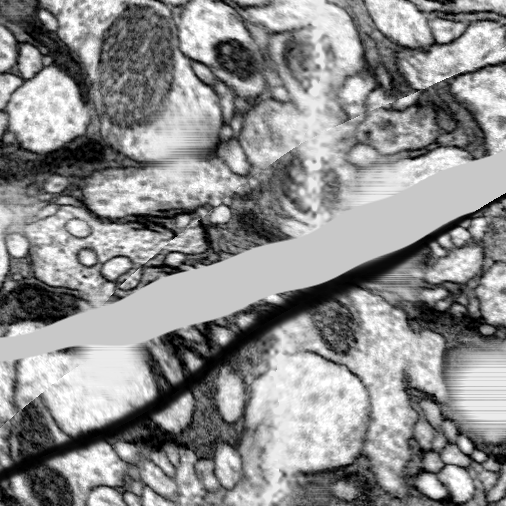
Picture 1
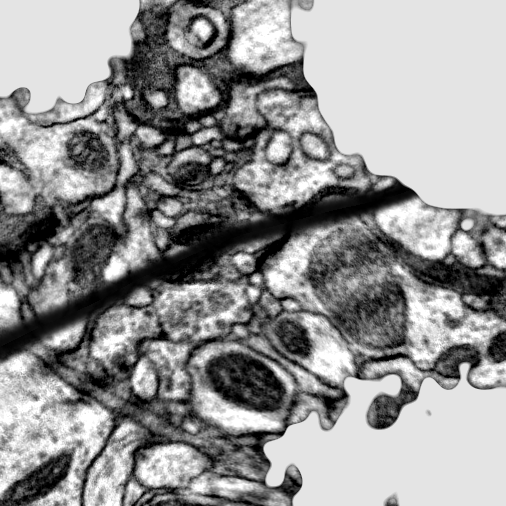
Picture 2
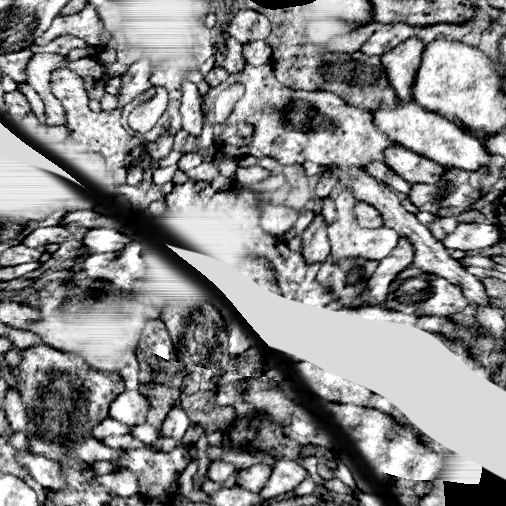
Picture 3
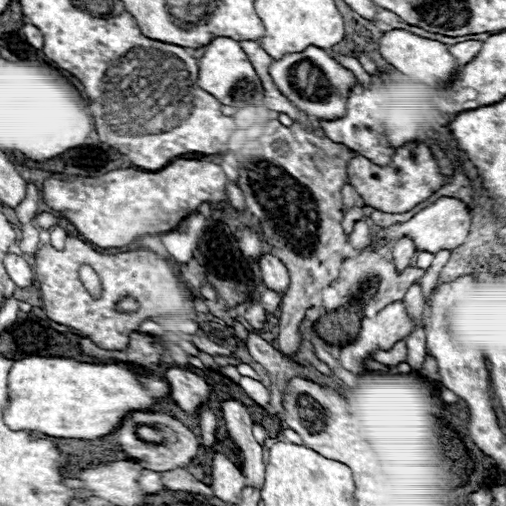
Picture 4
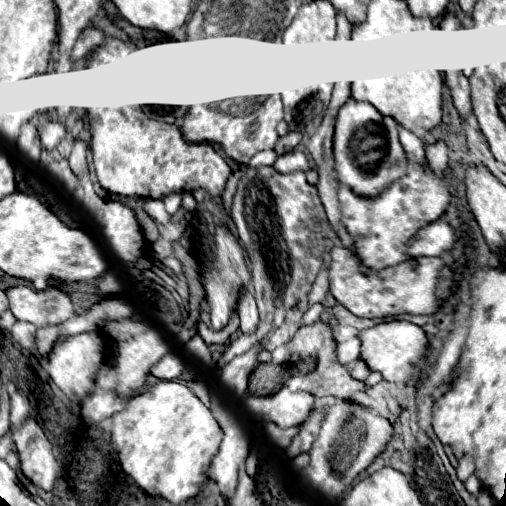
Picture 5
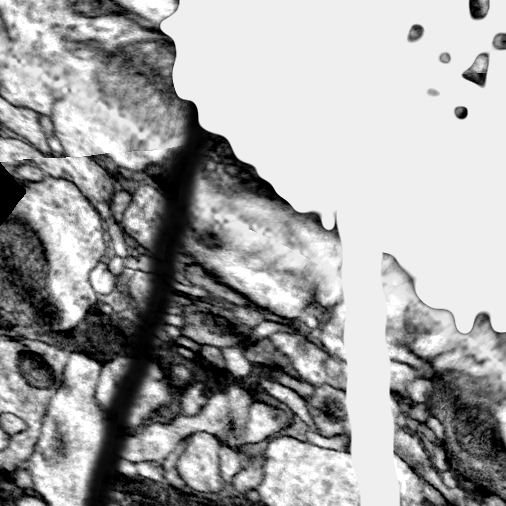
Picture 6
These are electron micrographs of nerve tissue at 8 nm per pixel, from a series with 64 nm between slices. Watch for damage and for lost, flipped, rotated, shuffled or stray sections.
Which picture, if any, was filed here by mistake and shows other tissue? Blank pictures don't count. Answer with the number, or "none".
3

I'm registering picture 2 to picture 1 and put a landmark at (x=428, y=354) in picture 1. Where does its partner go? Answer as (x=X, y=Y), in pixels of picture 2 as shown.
(x=7, y=184)

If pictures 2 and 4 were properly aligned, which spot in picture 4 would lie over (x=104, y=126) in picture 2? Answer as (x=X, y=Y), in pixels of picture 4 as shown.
(x=287, y=428)

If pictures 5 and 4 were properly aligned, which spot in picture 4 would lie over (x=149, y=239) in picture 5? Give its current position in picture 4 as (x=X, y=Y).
(x=176, y=273)

